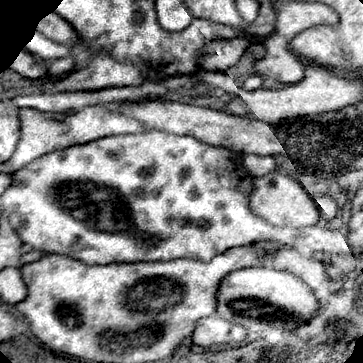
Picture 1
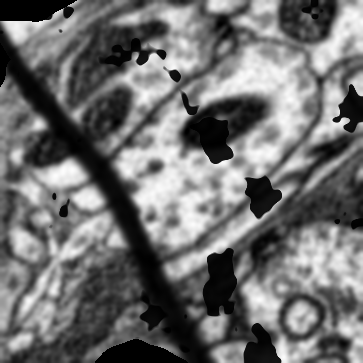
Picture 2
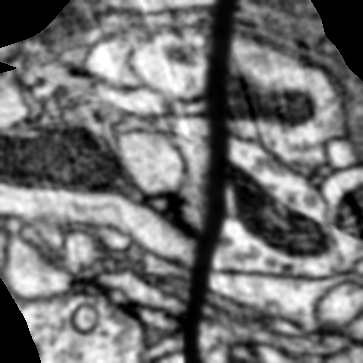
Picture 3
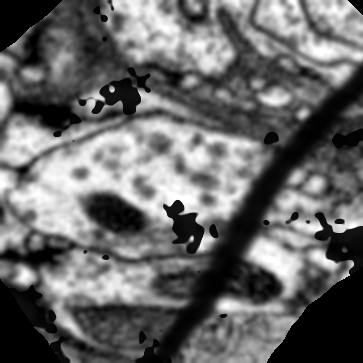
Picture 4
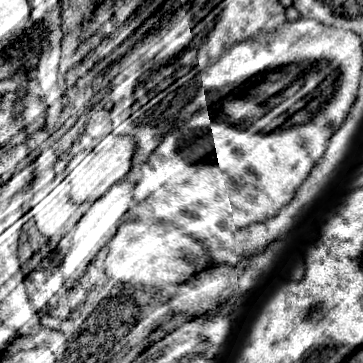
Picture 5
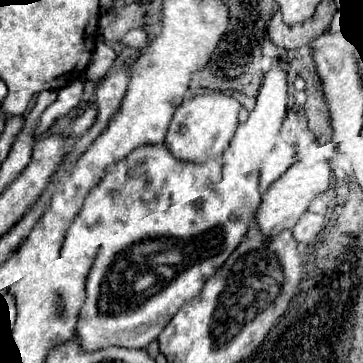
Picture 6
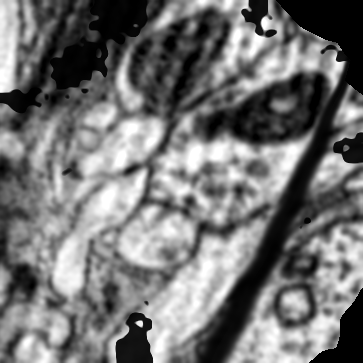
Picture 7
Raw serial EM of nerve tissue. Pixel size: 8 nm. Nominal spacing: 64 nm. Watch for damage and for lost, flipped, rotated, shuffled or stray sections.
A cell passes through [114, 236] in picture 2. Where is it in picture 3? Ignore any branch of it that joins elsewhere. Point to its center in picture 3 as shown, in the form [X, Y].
[154, 167]

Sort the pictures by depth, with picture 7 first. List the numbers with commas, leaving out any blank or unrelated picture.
7, 6, 5, 3, 1, 2, 4

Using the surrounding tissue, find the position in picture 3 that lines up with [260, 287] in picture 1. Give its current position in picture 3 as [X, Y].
[162, 71]

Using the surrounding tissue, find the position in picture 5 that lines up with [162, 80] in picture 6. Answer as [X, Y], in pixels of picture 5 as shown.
[193, 316]

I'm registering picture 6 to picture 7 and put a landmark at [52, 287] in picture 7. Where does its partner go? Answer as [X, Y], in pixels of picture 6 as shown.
[287, 64]

